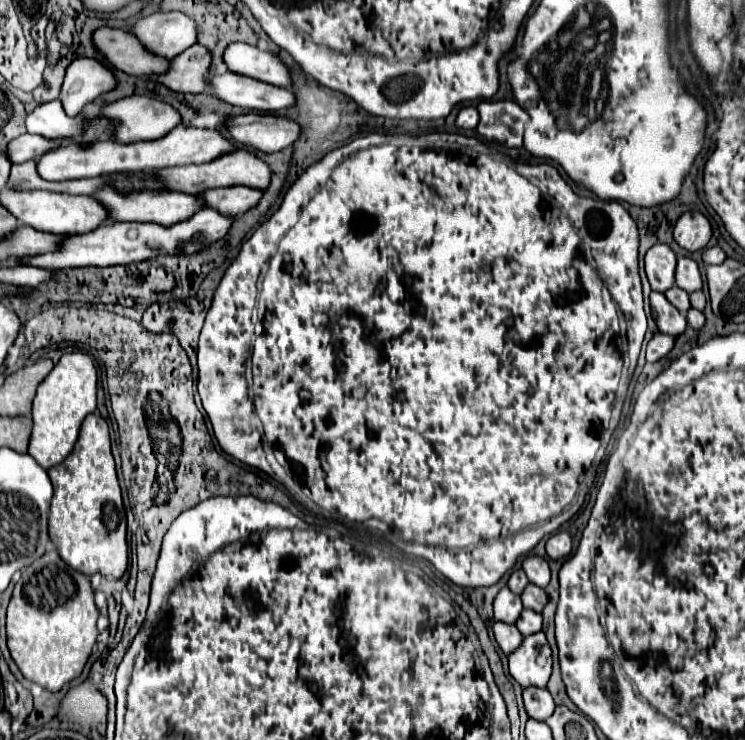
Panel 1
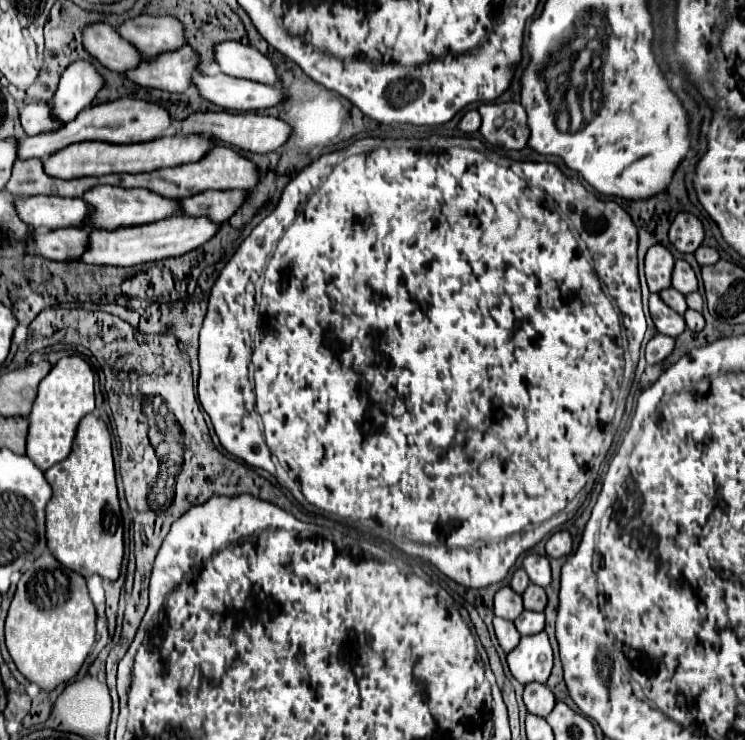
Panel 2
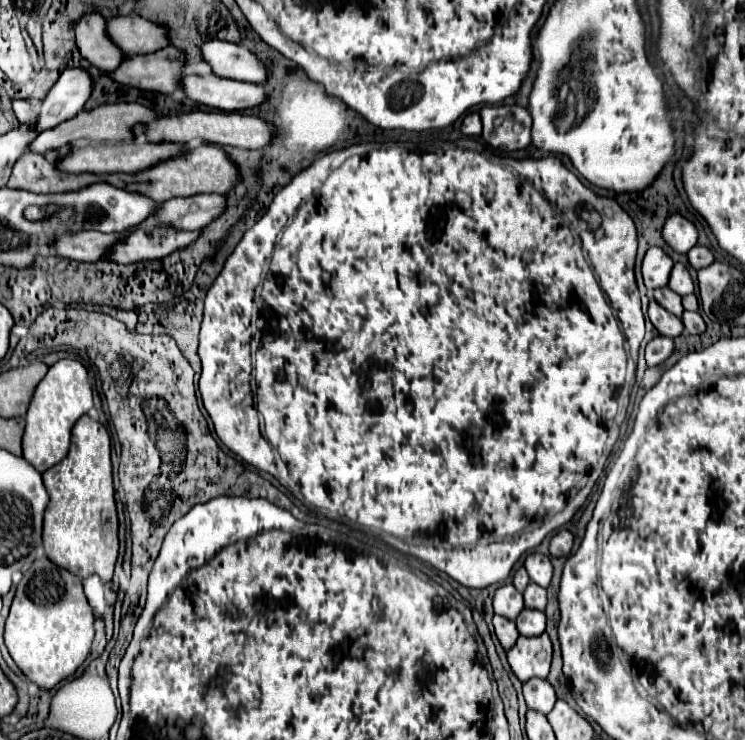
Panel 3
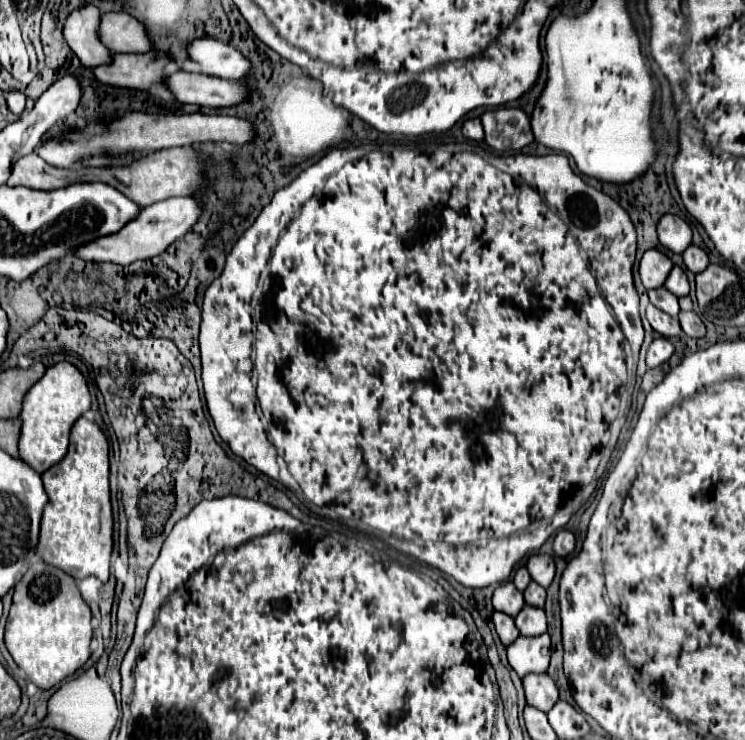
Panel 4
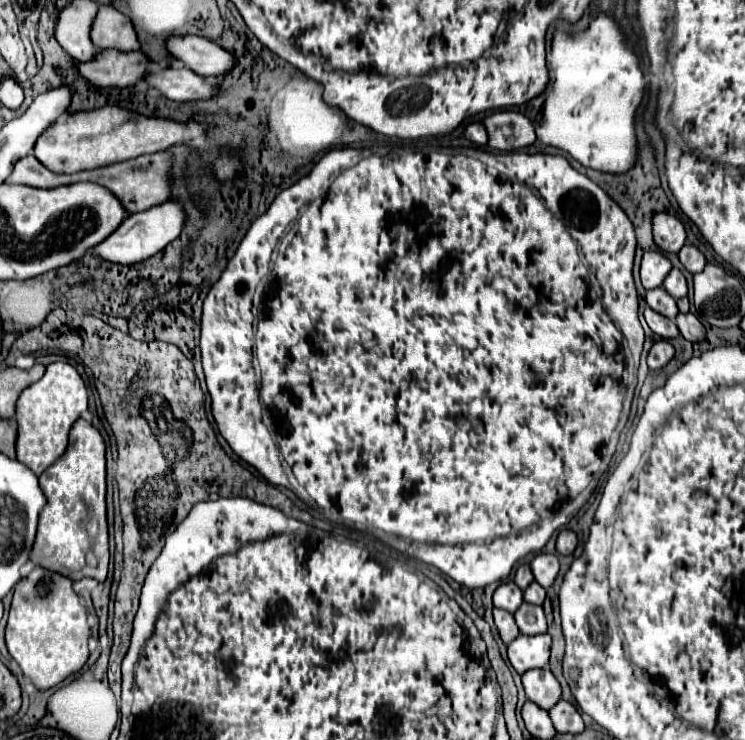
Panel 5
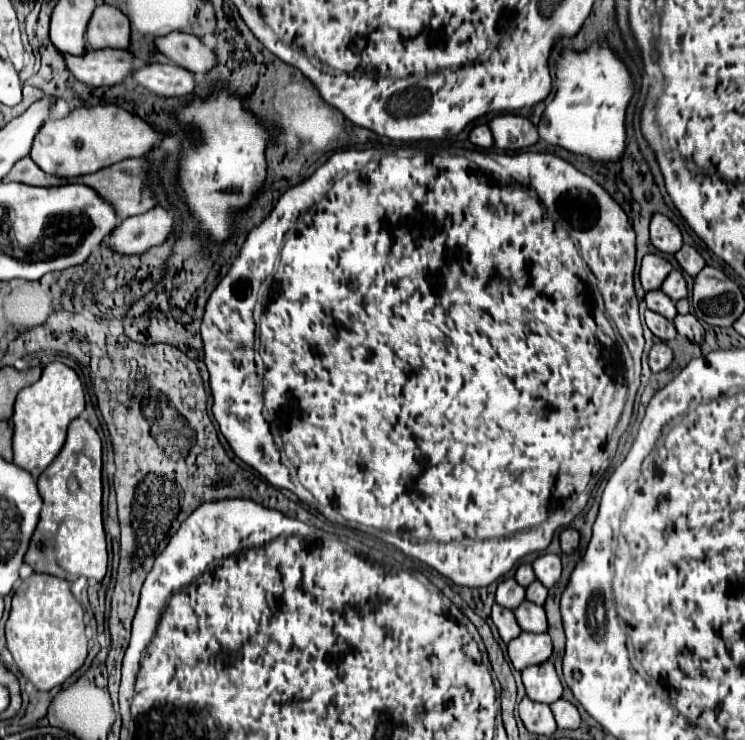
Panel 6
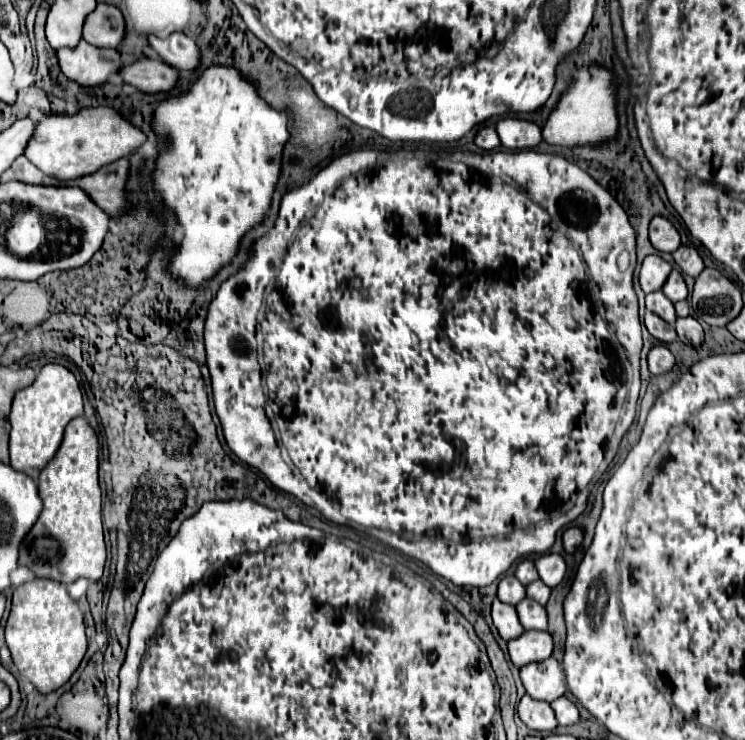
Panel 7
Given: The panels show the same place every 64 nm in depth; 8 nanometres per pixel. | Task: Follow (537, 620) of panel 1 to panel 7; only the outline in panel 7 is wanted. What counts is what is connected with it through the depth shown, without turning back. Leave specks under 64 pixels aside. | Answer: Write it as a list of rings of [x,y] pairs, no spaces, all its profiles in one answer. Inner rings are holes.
[[[524,598],[516,606],[516,612],[518,612],[518,618],[520,618],[524,630],[546,630],[546,626],[548,626],[546,610],[538,602],[534,602],[530,598]]]

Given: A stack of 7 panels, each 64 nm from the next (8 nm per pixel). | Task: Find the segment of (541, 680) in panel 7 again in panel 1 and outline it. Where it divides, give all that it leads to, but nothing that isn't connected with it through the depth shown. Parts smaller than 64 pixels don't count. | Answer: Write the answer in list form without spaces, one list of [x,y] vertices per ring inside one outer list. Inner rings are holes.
[[[526,688],[524,690],[524,706],[530,718],[546,720],[554,712],[554,700],[546,688]]]

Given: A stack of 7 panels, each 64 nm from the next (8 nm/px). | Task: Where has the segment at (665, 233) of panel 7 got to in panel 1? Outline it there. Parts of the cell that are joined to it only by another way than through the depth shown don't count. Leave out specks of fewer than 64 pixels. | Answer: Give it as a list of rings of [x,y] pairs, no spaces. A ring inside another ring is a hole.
[[[684,212],[674,226],[674,240],[688,252],[702,250],[712,238],[710,220],[700,212]]]

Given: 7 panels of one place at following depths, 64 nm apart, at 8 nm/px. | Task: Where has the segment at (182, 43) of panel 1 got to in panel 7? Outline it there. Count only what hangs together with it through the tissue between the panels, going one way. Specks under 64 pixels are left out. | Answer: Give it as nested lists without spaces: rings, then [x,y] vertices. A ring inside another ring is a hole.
[[[98,4],[84,22],[84,40],[96,48],[118,48],[124,40],[124,16],[116,6]]]

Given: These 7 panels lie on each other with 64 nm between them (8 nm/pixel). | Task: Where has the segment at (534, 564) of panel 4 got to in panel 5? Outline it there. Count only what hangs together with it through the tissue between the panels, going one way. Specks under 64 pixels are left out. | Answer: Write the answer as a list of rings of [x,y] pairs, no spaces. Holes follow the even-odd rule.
[[[538,554],[534,556],[534,560],[530,562],[530,568],[532,568],[532,574],[534,574],[534,580],[542,586],[542,588],[550,588],[556,574],[558,574],[558,558],[554,554]]]

